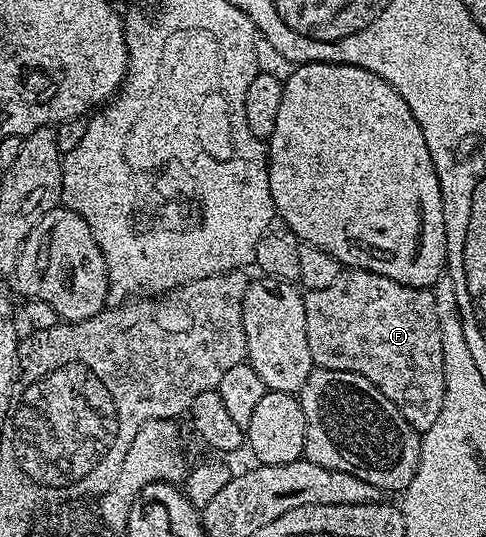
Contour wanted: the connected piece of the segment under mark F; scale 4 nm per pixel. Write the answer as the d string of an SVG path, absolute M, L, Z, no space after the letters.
M347 267L329 287L321 287L321 291L306 290L303 302L309 351L318 368L353 371L369 379L369 383L395 404L397 411L401 411L416 431L425 431L437 423L445 399L445 371L441 331L435 314L435 294L431 289L414 289L368 269Z

